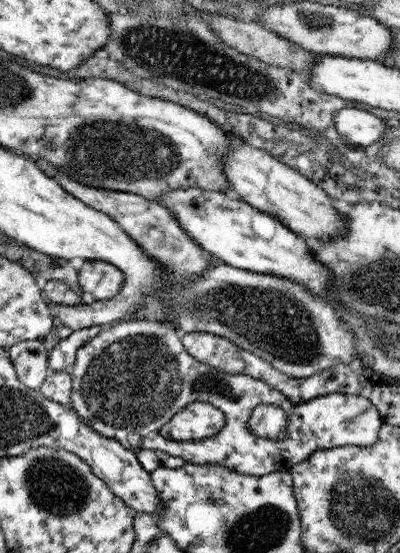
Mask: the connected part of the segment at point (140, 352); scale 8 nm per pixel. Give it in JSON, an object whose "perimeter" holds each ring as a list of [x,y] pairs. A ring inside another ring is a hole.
{"perimeter":[[[127,319],[127,321],[121,321],[115,325],[101,327],[101,329],[89,341],[85,342],[84,345],[80,347],[80,350],[77,351],[74,364],[73,371],[71,371],[70,374],[72,377],[71,401],[68,404],[76,415],[80,416],[81,419],[88,424],[92,431],[100,433],[103,437],[117,441],[117,443],[120,443],[123,447],[129,449],[129,451],[134,452],[140,449],[164,451],[169,455],[180,457],[186,462],[192,464],[221,464],[227,469],[232,469],[233,471],[241,472],[245,475],[260,476],[271,472],[287,472],[289,467],[295,465],[296,463],[305,461],[305,459],[307,459],[315,450],[324,450],[331,449],[332,447],[343,446],[367,447],[377,439],[379,429],[381,429],[381,425],[383,425],[381,417],[379,414],[377,414],[376,407],[360,395],[331,393],[329,395],[318,396],[317,398],[309,399],[301,403],[293,403],[292,401],[289,401],[289,399],[287,399],[283,393],[272,389],[268,384],[262,383],[260,380],[249,377],[249,375],[245,375],[243,373],[229,375],[227,372],[213,370],[213,368],[193,360],[193,357],[189,356],[184,351],[184,347],[182,346],[180,340],[180,334],[173,327],[171,327],[171,325],[165,325],[165,323],[161,322],[144,319]],[[191,402],[210,403],[213,407],[216,407],[219,411],[222,411],[223,416],[225,416],[225,425],[223,425],[223,428],[211,437],[203,437],[203,439],[198,440],[189,439],[189,441],[171,441],[161,437],[161,435],[159,435],[159,429],[165,423],[167,423],[171,417],[173,417],[176,411],[179,411],[181,408],[185,407]],[[261,404],[278,405],[283,411],[285,411],[286,434],[284,437],[280,437],[280,439],[267,439],[266,437],[257,437],[249,432],[249,428],[247,428],[247,425],[249,425],[249,415],[253,413],[252,409],[255,406]]]}

